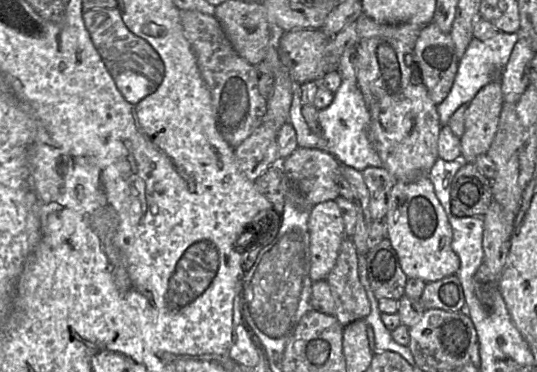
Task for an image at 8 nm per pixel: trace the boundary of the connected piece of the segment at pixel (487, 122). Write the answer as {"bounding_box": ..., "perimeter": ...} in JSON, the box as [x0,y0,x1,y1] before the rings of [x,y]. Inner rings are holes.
{"bounding_box":[460,80,504,163],"perimeter":[[[499,80],[483,86],[467,104],[465,112],[464,132],[460,137],[461,160],[474,163],[475,159],[486,154],[497,130],[499,116],[504,103]]]}

